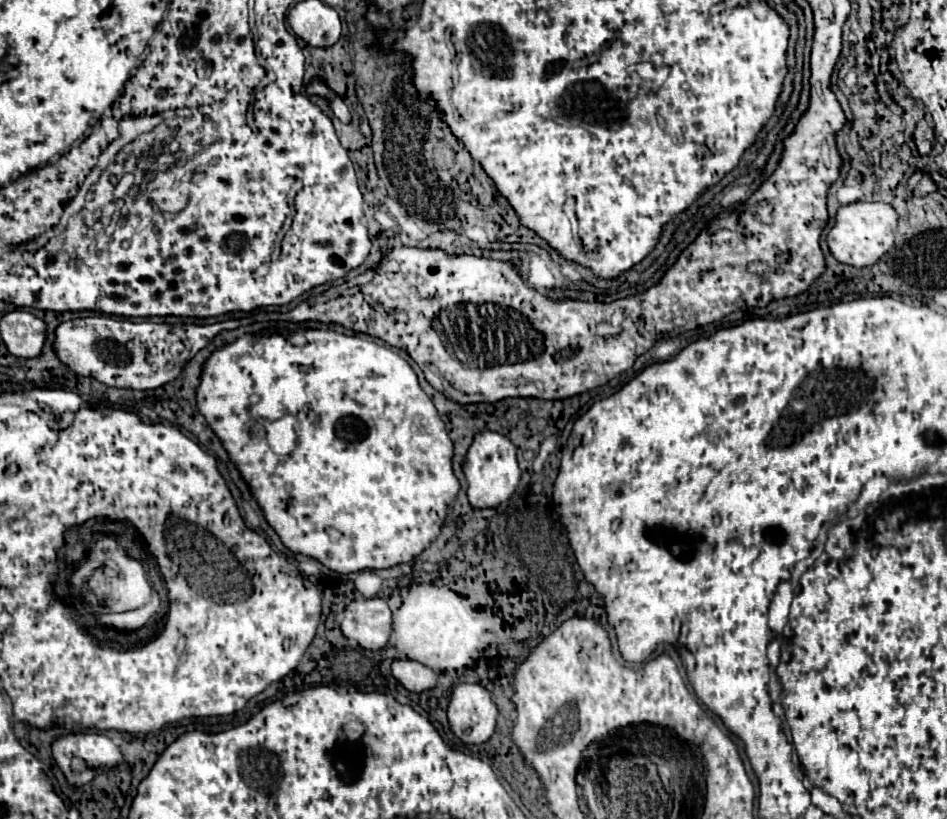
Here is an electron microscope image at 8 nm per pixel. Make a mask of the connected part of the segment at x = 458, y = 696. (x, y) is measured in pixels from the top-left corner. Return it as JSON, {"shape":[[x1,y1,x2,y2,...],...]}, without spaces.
{"shape":[[458,684,452,690,446,714,456,738,464,744,482,744,494,732,498,710,482,686]]}

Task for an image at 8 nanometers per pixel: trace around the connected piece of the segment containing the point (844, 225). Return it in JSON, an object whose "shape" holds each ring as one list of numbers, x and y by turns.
{"shape":[[852,202,838,208,836,224,832,226,826,242,832,256,838,262,864,268,878,262,878,258,892,248,896,224,898,224,898,216,892,206,884,202]]}

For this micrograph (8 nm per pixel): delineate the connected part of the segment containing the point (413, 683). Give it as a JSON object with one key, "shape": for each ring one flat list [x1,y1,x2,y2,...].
{"shape":[[394,660,392,666,392,676,410,692,424,692,436,686,436,676,434,672,414,660]]}

